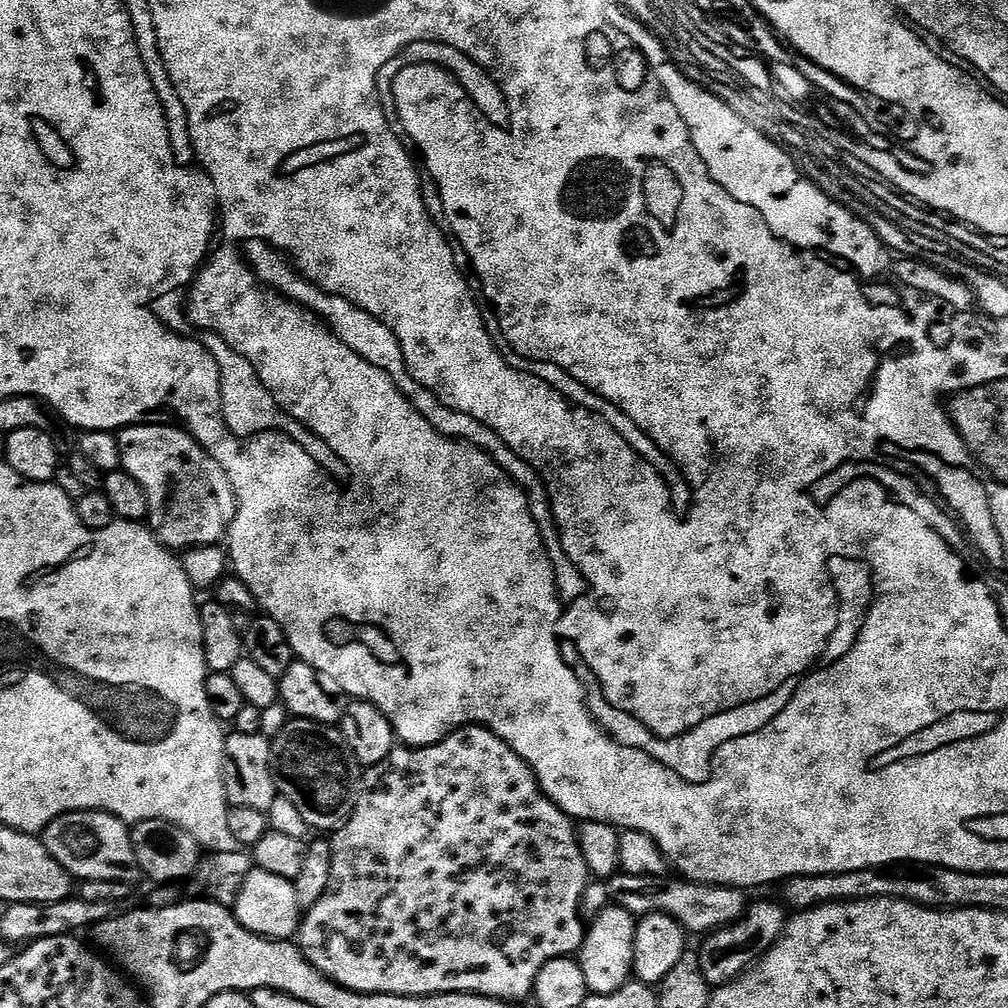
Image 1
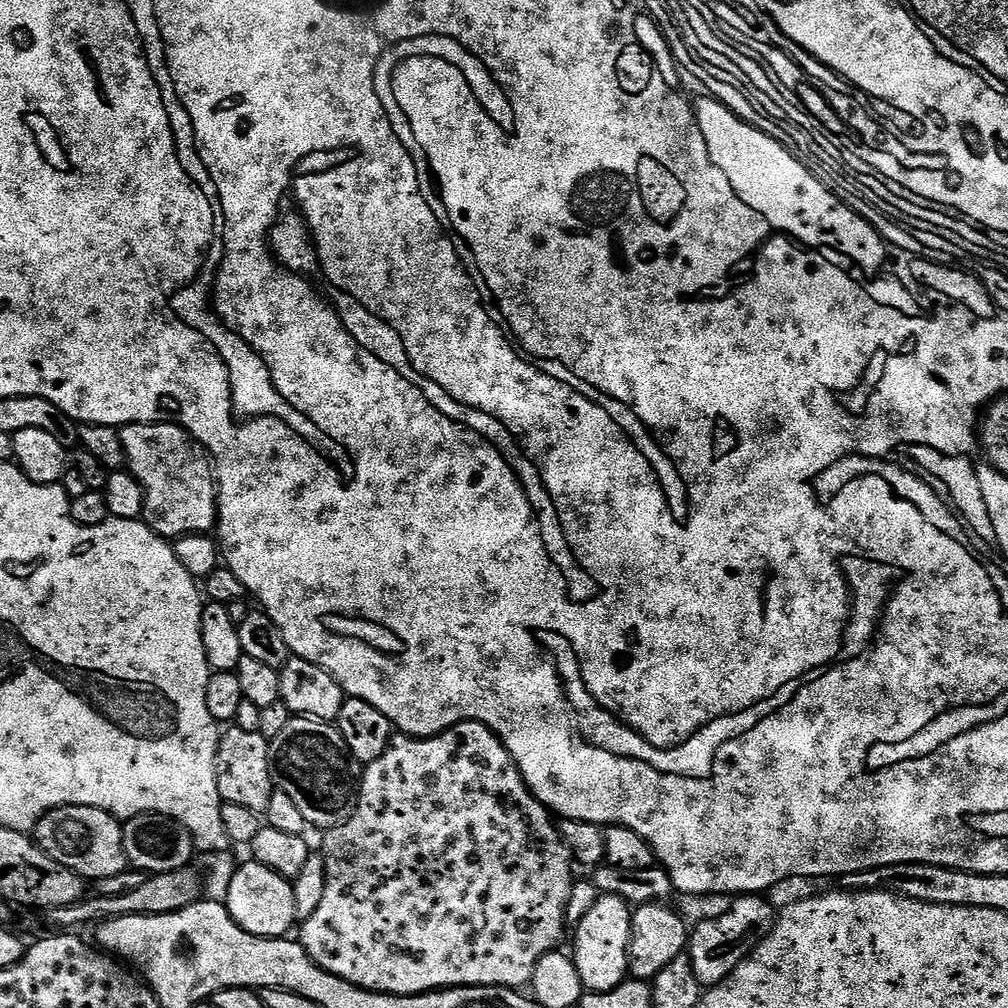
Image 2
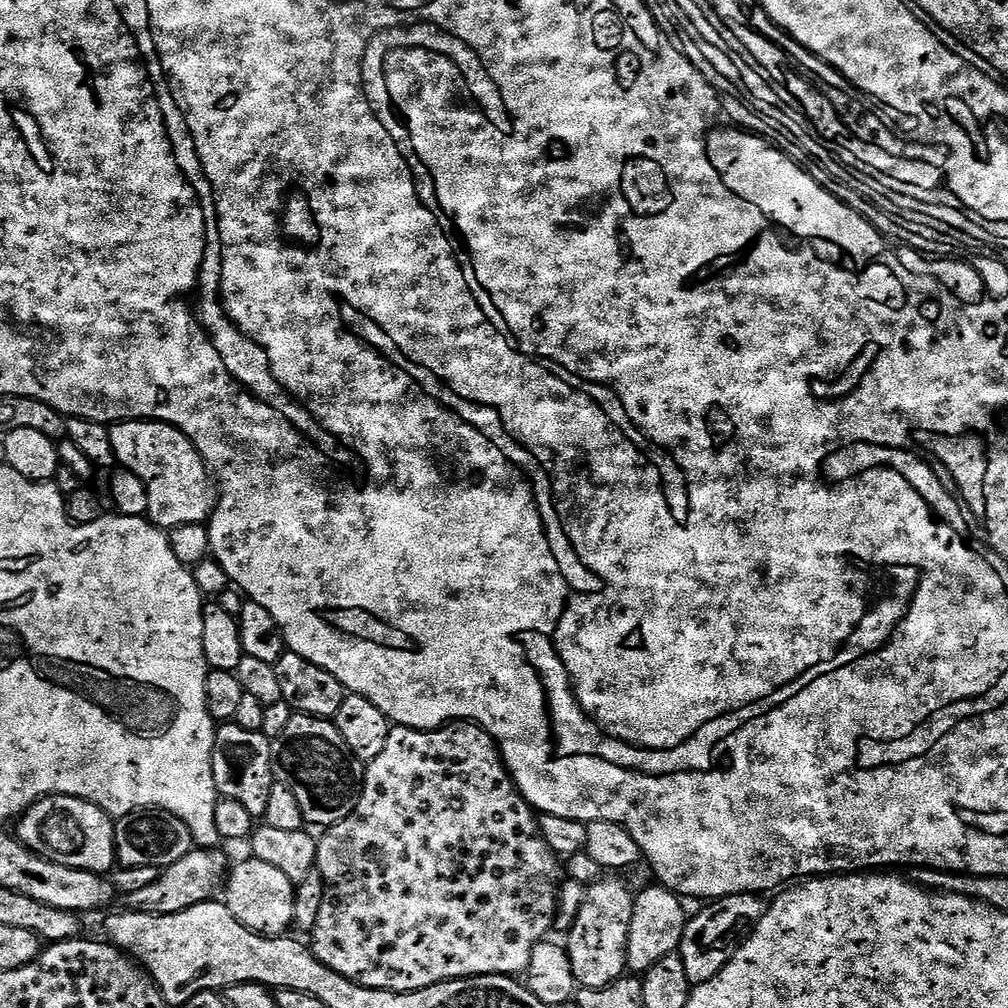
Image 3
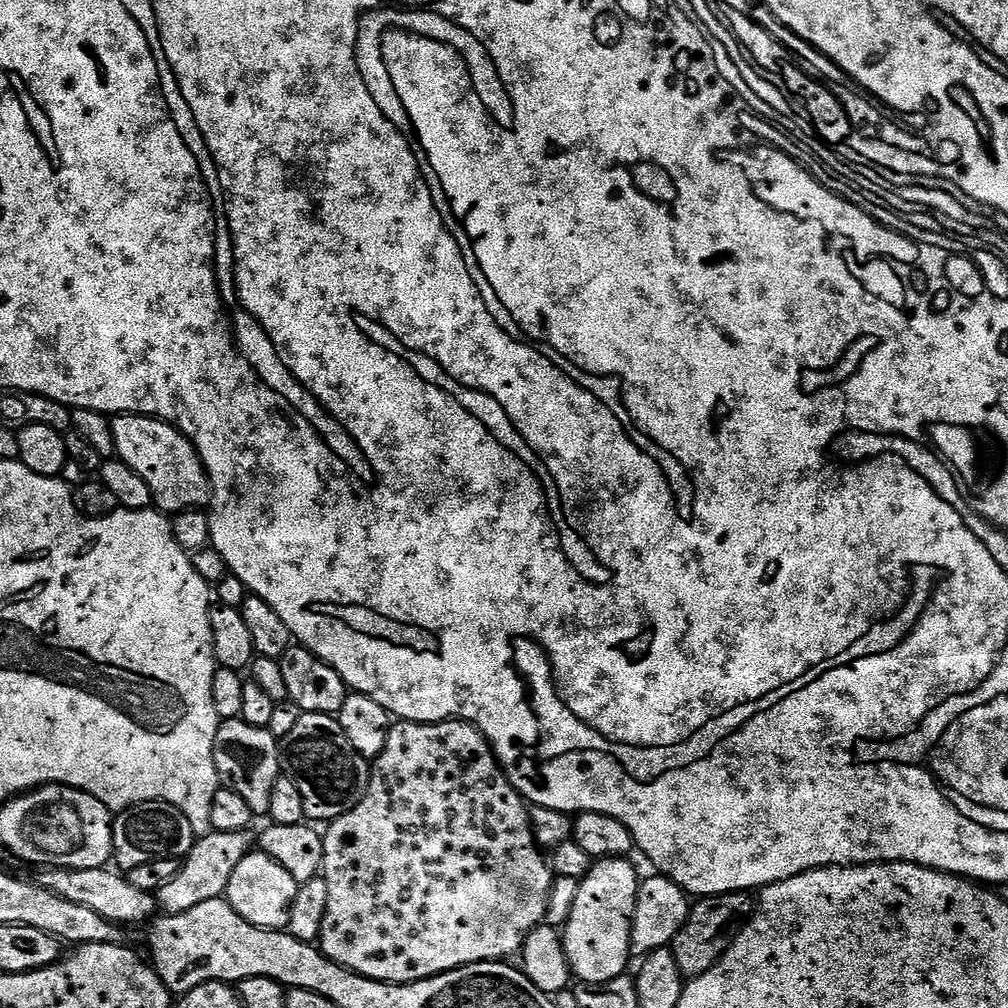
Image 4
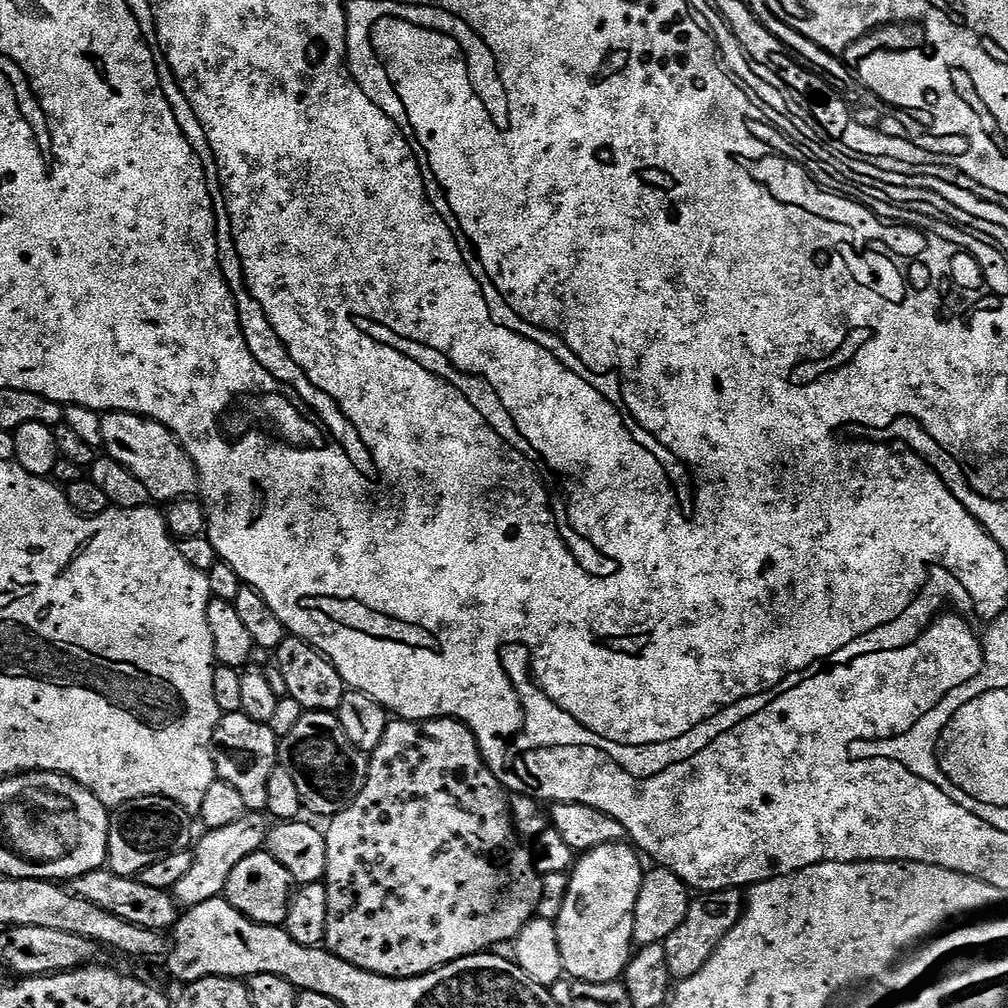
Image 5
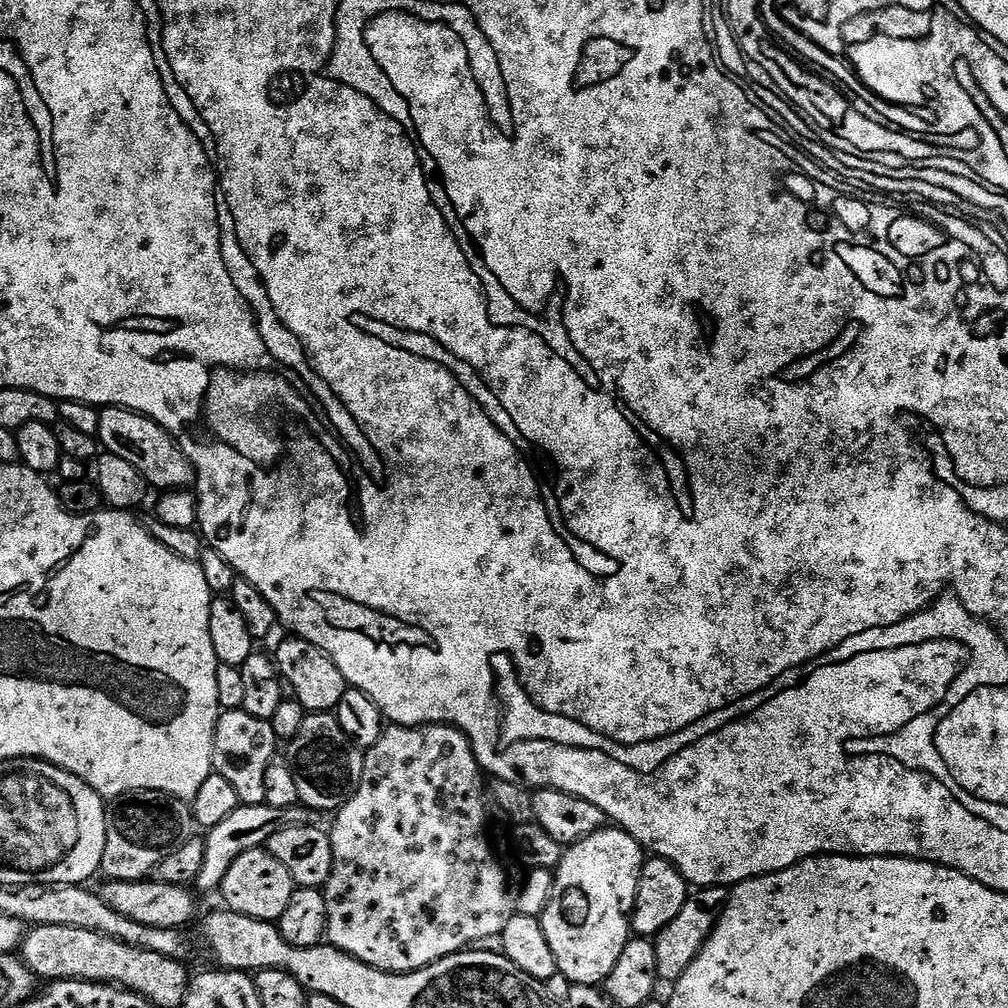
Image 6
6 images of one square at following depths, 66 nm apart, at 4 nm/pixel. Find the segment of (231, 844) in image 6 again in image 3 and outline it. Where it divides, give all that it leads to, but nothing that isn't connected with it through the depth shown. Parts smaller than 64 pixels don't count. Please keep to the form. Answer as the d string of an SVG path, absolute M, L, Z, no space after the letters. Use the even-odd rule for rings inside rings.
M193 847L186 858L178 858L169 868L163 869L158 879L150 882L143 890L134 890L127 893L127 911L145 912L151 916L165 916L178 914L182 910L190 910L190 906L209 903L216 891L221 891L230 871L230 863L223 856L220 848Z

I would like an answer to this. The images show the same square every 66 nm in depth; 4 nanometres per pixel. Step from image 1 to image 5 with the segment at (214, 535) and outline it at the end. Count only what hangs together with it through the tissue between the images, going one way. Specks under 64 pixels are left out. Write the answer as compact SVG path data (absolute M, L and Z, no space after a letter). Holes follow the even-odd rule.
M106 412L101 415L102 448L107 455L113 456L142 486L146 486L153 501L186 500L197 495L201 487L200 475L196 473L196 463L190 454L168 428L156 420L136 416L132 412Z

